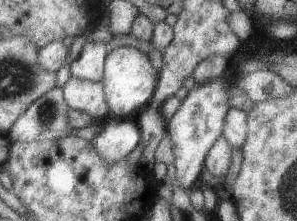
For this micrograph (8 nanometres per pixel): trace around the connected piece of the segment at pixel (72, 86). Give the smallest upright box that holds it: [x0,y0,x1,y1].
[60,76,108,119]

